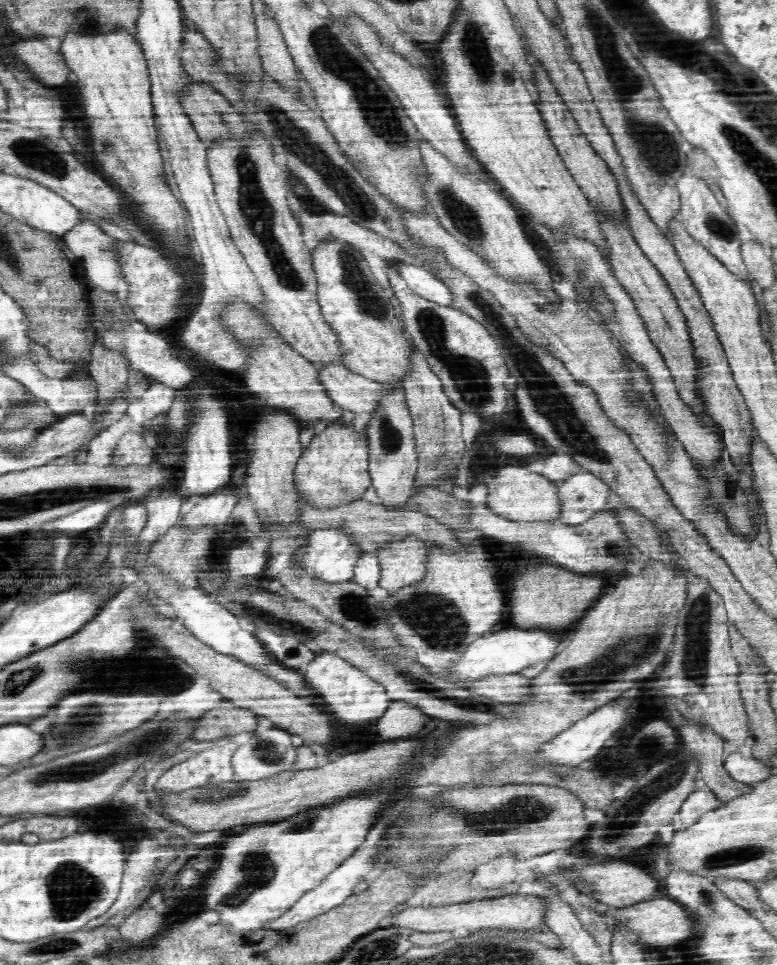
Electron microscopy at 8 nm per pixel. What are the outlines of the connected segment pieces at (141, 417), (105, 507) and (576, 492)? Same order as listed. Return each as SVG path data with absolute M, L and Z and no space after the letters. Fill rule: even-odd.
M152 382L138 400L130 398L126 413L136 424L147 424L158 414L168 413L176 399L176 389Z
M98 502L90 504L76 512L61 516L42 525L40 532L46 534L79 533L85 530L96 529L103 525L108 513L114 508L112 502Z
M582 468L578 472L572 473L568 478L554 483L558 487L557 495L561 508L558 520L563 524L576 525L599 516L608 499L614 496L602 479Z

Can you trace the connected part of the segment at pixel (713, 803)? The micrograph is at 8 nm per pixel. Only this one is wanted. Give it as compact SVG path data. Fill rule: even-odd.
M705 786L702 790L692 791L682 802L682 806L670 821L675 831L690 828L705 812L722 805L722 801L714 794L710 787Z

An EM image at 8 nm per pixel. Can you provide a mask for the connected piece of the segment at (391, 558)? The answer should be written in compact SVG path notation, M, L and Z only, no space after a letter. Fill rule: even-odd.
M409 536L384 544L376 552L381 566L379 585L384 590L392 592L392 588L400 588L400 584L408 584L408 580L420 576L420 568L424 568L424 543L416 536Z

